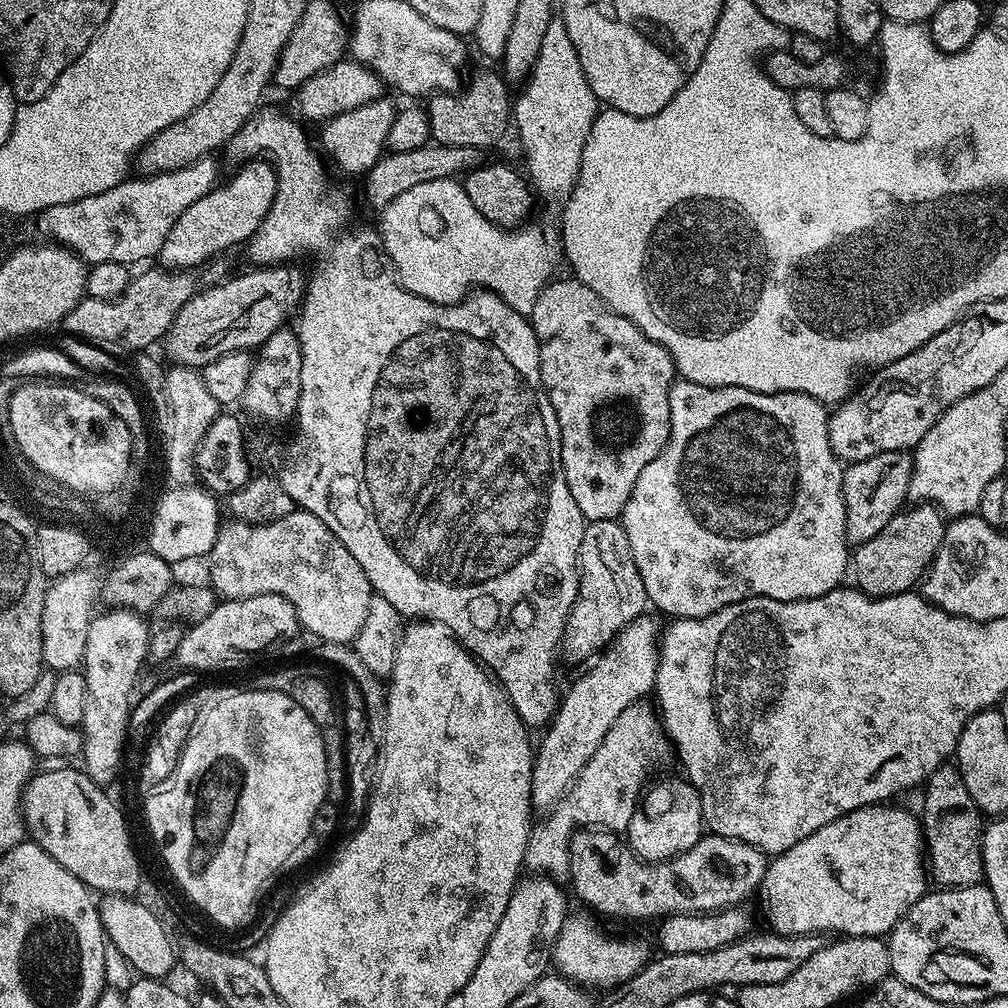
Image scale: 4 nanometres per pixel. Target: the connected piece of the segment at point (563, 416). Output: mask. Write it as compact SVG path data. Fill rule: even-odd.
M579 278L560 279L553 279L540 291L530 317L530 323L540 347L542 382L556 411L558 426L560 427L560 468L564 472L566 486L570 486L570 494L574 494L574 502L578 502L578 510L582 510L585 521L615 520L623 517L626 502L634 490L634 482L638 482L638 474L642 474L642 470L646 466L650 466L650 462L654 462L654 458L658 458L660 451L668 444L668 435L670 434L668 385L677 379L676 363L672 361L672 355L661 344L646 338L646 334L642 334L642 330L638 330L638 326L634 326L634 322L622 318L622 314L618 314L608 307L603 298L594 290L590 290L590 286L586 286Z

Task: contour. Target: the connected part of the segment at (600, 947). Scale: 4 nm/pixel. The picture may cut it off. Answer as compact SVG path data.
M569 915L558 934L550 953L555 971L574 984L589 990L596 988L615 989L628 983L631 976L636 976L648 963L650 953L640 940L619 940L616 936L607 936L588 916Z

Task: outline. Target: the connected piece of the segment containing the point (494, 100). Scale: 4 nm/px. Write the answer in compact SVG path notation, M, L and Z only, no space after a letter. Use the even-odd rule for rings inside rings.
M499 71L480 72L467 84L468 81L455 92L442 92L433 95L427 101L426 111L432 127L431 139L438 144L470 146L487 150L491 144L496 144L503 138L507 128L509 131L509 85Z

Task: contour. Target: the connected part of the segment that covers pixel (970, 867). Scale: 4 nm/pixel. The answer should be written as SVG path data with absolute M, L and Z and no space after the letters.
M948 762L941 764L932 771L922 791L924 791L922 827L926 868L931 879L933 876L940 888L961 888L981 883L984 880L986 820L974 798L970 798L970 790L966 790L962 782L959 767Z

